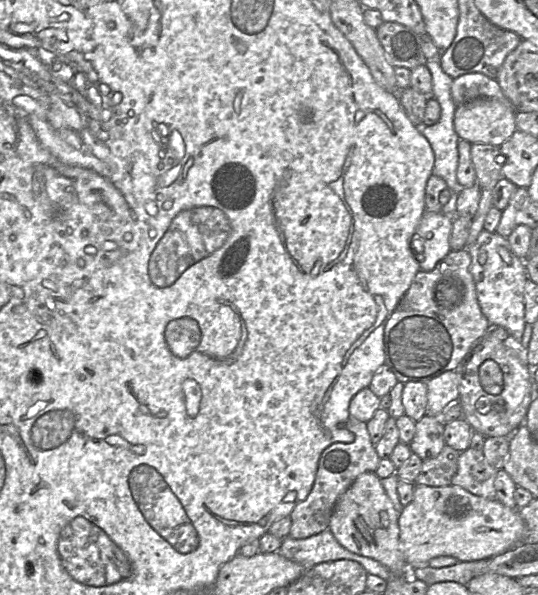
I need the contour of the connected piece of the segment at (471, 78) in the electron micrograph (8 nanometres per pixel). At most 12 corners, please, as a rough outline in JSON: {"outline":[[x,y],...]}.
{"outline":[[481,73],[453,79],[457,106],[479,98],[511,104],[497,80]]}

